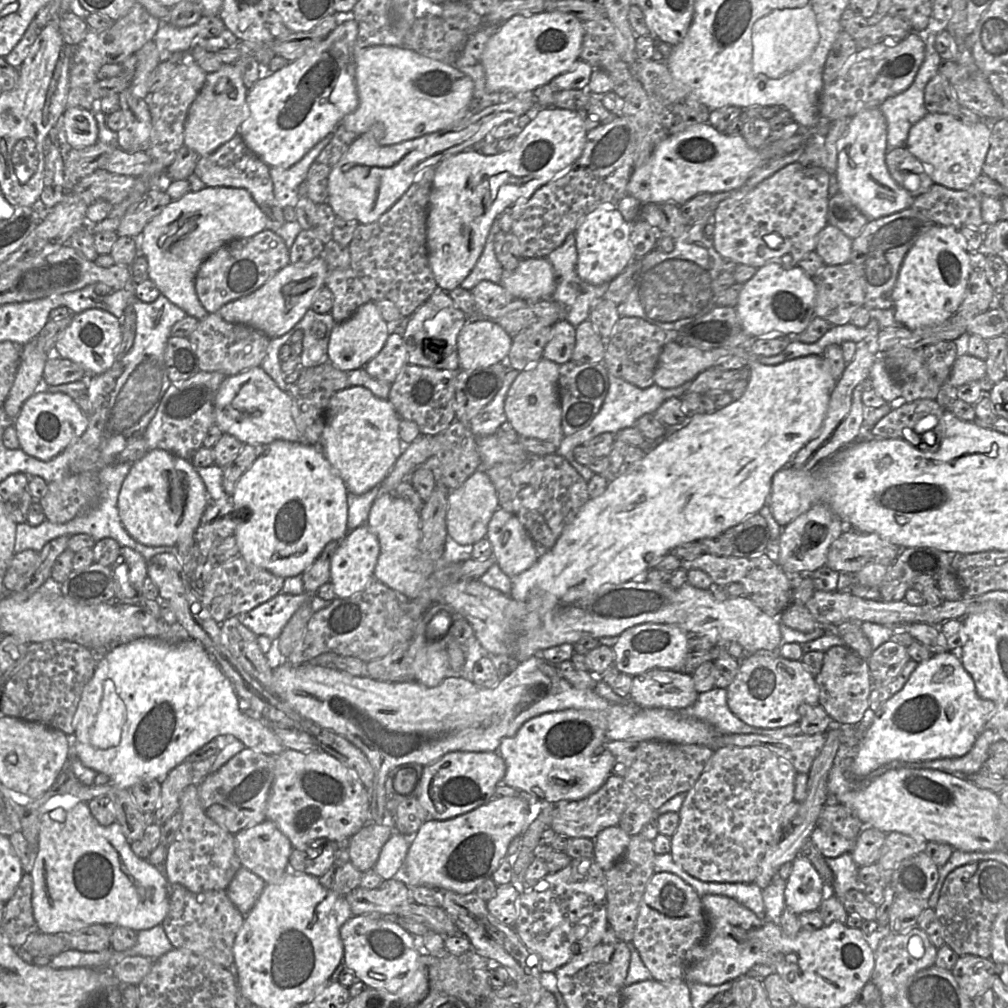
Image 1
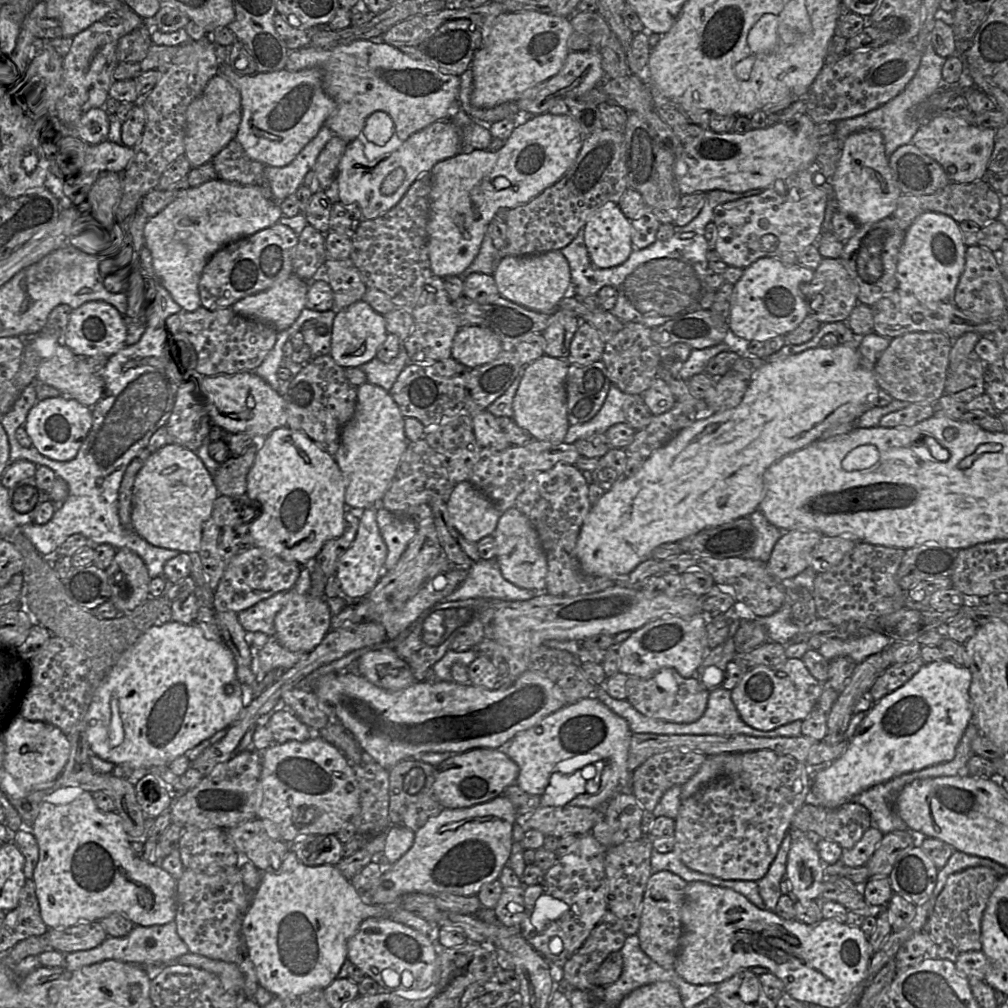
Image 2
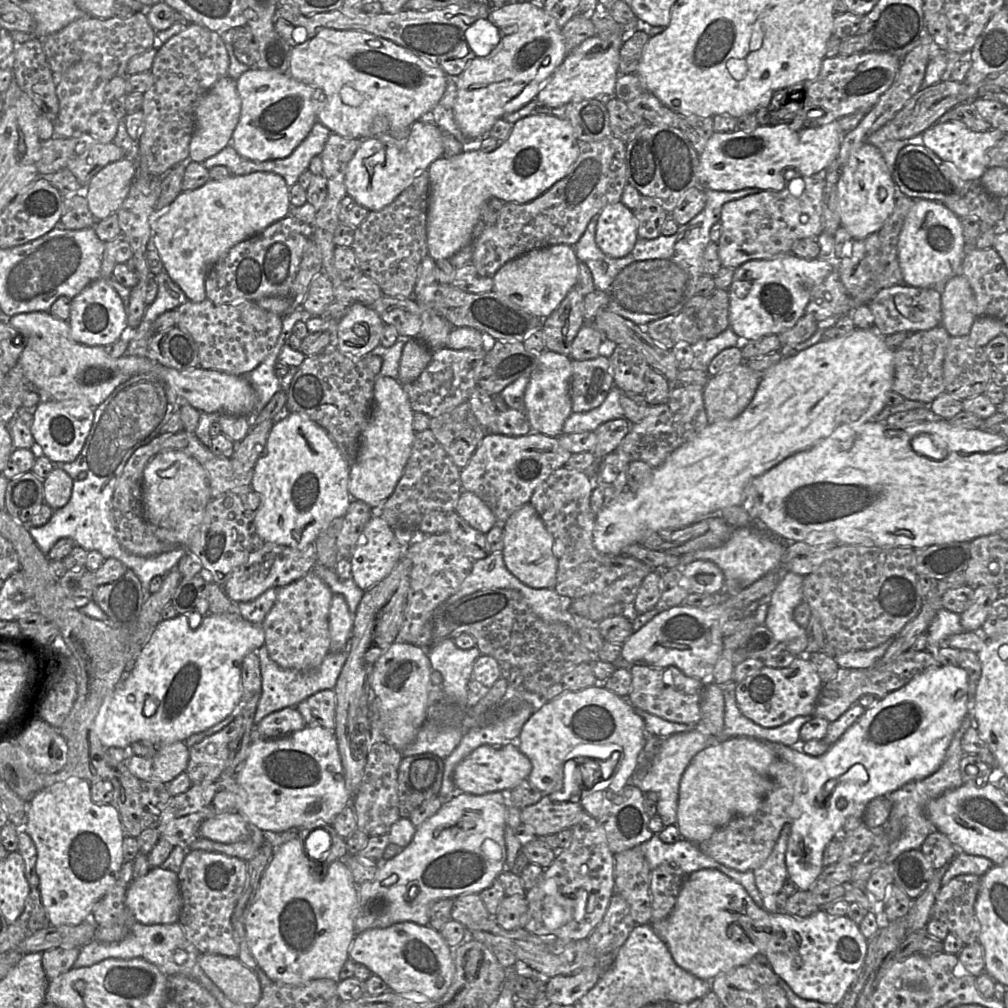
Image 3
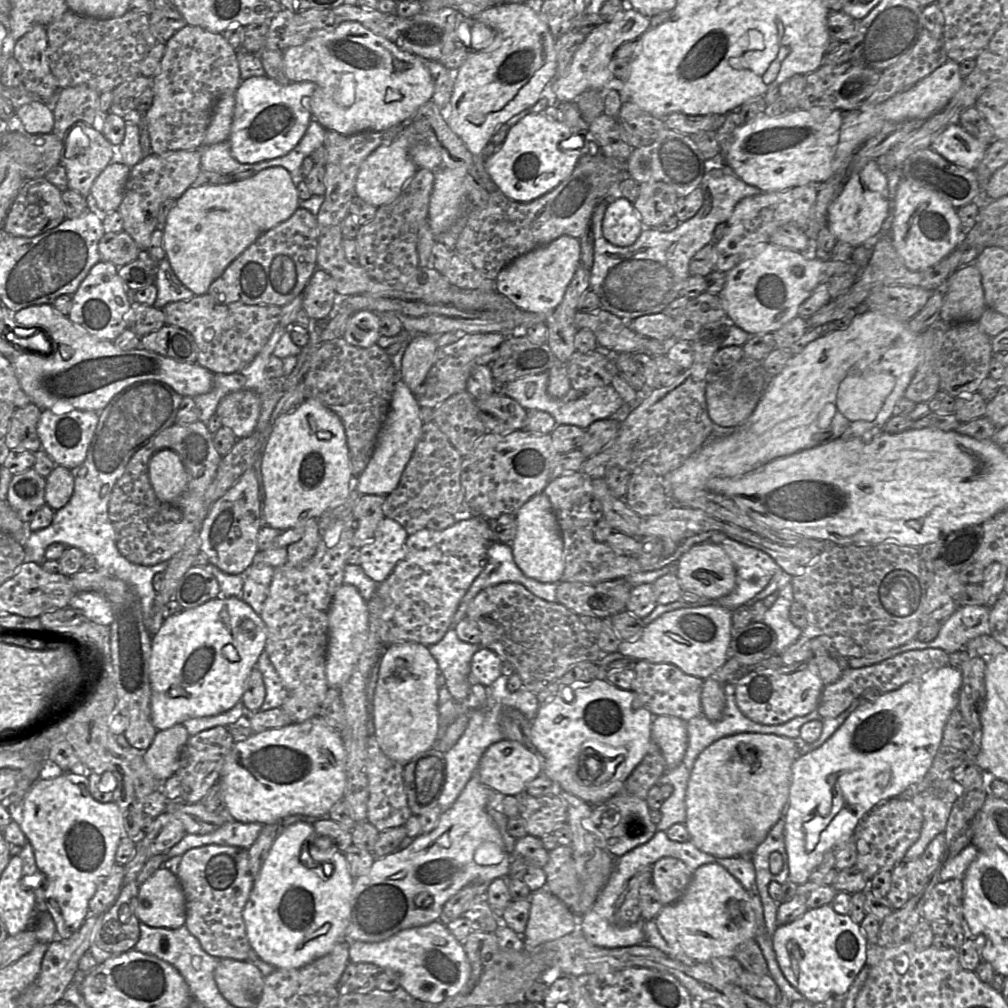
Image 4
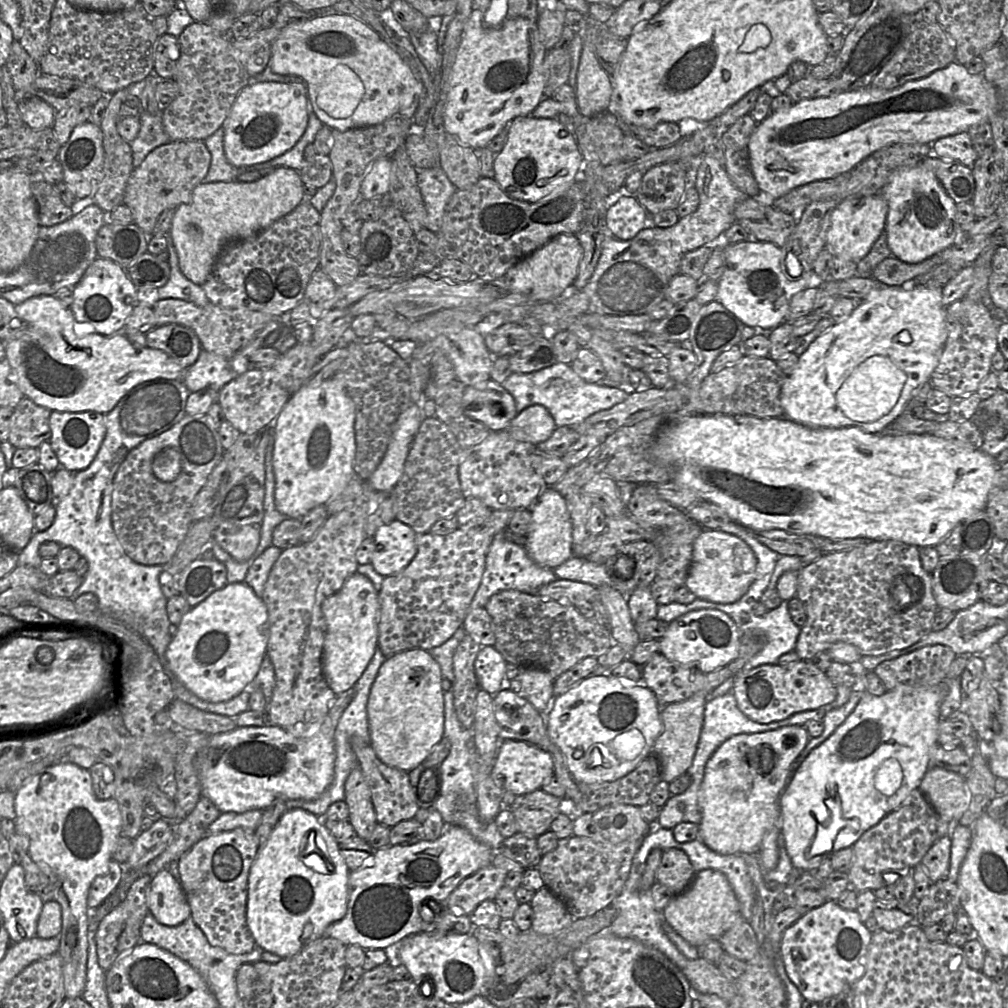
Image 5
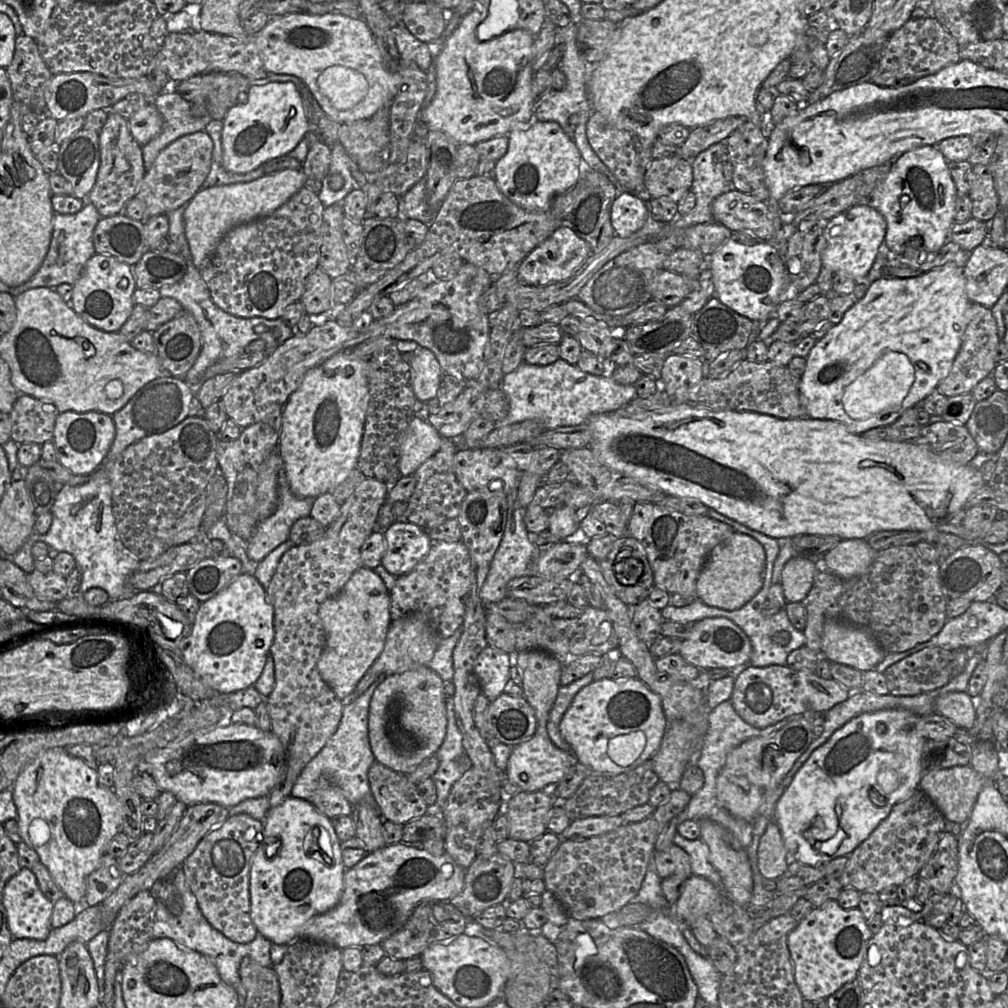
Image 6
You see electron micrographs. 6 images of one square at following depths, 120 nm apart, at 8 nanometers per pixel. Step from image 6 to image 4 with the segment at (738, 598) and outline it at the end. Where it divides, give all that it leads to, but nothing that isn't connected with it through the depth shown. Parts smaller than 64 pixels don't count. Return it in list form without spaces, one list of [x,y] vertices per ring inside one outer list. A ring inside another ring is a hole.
[[[709,542],[693,546],[679,558],[677,577],[684,591],[694,591],[707,599],[726,596],[733,591],[736,585],[736,571],[733,562],[722,547]]]

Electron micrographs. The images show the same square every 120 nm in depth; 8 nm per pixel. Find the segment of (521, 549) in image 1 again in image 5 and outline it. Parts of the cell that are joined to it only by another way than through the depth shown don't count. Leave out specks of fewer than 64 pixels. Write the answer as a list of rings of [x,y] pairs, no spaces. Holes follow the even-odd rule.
[[[547,487],[527,509],[531,511],[531,522],[524,548],[536,564],[554,569],[573,556],[572,523],[566,501],[553,487]]]

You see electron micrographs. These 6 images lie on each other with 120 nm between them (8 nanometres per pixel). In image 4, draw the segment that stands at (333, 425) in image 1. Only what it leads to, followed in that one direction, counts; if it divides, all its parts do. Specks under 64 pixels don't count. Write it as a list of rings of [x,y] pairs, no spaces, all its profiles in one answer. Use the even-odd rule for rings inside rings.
[[[398,379],[395,383],[388,413],[377,435],[371,459],[363,472],[355,477],[354,488],[359,494],[387,496],[397,487],[421,435],[423,423],[419,416],[420,408],[413,393],[403,380]]]

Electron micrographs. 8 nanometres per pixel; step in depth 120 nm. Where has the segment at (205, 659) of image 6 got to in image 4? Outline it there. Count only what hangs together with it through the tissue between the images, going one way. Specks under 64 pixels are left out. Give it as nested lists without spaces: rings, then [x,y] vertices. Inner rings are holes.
[[[217,597],[167,618],[151,638],[151,721],[162,731],[189,719],[222,714],[241,701],[249,675],[265,649],[266,626],[241,598]]]

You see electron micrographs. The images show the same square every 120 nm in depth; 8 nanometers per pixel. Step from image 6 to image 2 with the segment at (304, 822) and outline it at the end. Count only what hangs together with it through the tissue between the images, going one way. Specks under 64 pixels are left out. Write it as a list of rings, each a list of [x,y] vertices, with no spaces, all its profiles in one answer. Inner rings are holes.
[[[291,850],[278,870],[262,873],[258,888],[242,922],[249,958],[261,987],[278,997],[301,995],[313,989],[325,989],[336,978],[347,958],[347,942],[368,918],[391,919],[392,912],[383,906],[367,904],[335,865],[304,865]]]

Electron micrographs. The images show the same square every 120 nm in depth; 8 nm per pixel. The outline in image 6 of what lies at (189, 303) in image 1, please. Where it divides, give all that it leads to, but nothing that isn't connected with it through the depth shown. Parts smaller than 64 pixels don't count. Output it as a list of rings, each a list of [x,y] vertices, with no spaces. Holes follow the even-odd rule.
[[[287,168],[250,182],[200,189],[187,203],[183,214],[185,236],[194,266],[198,270],[205,266],[230,229],[272,215],[304,186],[305,181],[306,176],[301,169]]]

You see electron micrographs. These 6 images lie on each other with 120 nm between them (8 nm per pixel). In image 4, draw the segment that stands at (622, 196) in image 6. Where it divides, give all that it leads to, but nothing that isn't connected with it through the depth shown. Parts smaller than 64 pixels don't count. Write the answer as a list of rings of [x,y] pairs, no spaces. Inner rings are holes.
[[[624,197],[610,202],[602,221],[603,236],[620,247],[632,245],[642,232],[644,225],[633,203]]]

